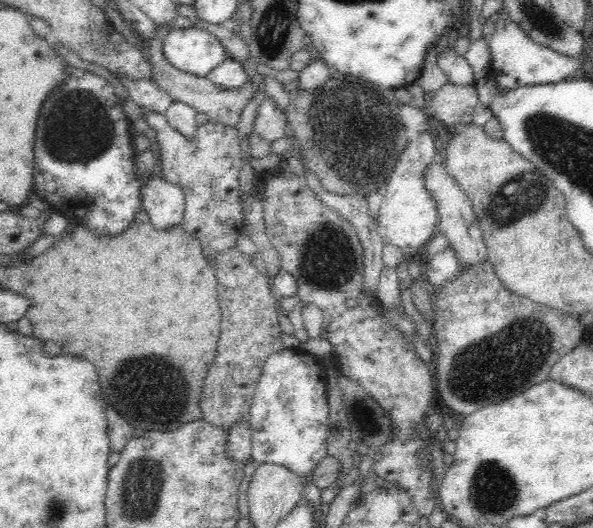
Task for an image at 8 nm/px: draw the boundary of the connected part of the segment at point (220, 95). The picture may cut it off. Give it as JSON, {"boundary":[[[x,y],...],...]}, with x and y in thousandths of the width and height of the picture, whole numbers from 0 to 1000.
{"boundary":[[[263,45],[260,70],[246,83],[248,110],[260,129],[260,155],[266,157],[270,169],[287,178],[295,191],[302,191],[325,203],[336,216],[347,216],[352,227],[361,231],[374,231],[383,239],[400,241],[405,233],[405,218],[411,210],[411,203],[428,188],[432,176],[445,174],[445,159],[442,152],[432,150],[430,140],[420,140],[415,152],[405,165],[395,169],[378,169],[361,161],[349,144],[334,146],[332,142],[315,140],[290,127],[277,108],[273,89],[280,66],[287,63],[290,51],[280,45]]]}

